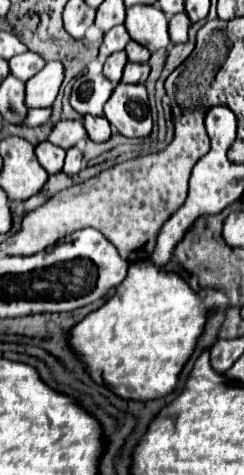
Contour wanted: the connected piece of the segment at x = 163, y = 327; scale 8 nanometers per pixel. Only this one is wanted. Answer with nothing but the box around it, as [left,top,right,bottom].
[69,259,211,401]

